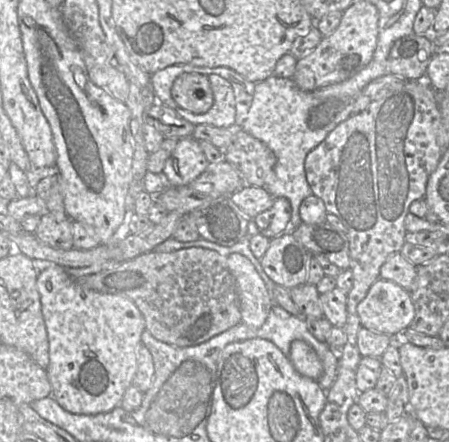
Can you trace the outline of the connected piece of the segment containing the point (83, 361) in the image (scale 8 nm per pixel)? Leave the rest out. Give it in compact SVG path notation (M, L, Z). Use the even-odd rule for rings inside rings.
M40 264L37 289L49 343L49 363L45 370L52 387L52 397L68 412L94 415L119 407L128 387L133 385L137 371L137 351L142 345L145 320L137 306L121 295L97 292L81 286L62 267Z

